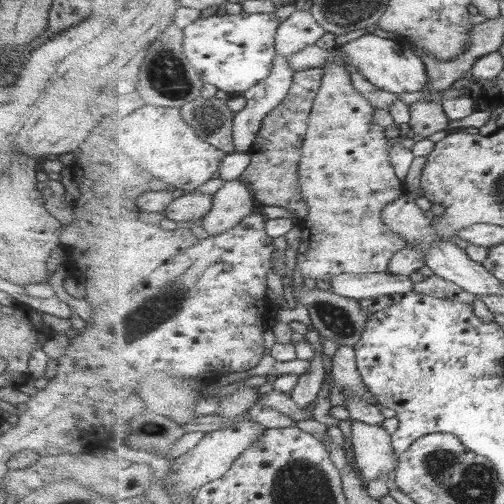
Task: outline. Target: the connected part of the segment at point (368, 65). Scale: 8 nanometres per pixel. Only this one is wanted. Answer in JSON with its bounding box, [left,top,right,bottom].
[338,34,429,94]

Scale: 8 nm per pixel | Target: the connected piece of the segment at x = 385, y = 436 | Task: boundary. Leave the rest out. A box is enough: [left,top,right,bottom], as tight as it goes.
[350,420,400,488]

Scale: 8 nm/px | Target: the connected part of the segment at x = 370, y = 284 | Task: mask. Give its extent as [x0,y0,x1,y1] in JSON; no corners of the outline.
[330,270,415,300]

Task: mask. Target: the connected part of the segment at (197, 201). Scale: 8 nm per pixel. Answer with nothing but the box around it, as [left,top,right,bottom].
[160,191,213,223]

